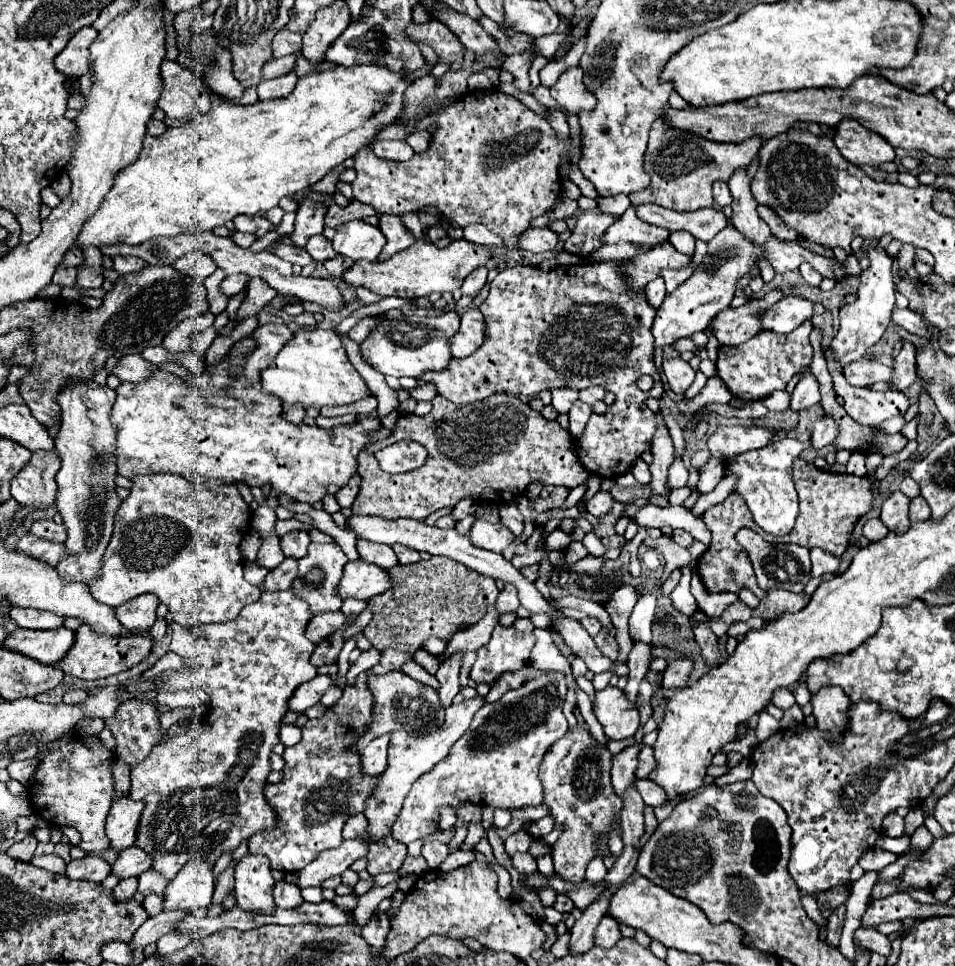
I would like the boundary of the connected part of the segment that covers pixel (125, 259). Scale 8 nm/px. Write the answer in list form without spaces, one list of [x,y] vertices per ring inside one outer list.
[[[114,256],[114,258],[112,258],[112,262],[114,262],[114,270],[116,270],[118,274],[140,272],[140,270],[146,266],[146,262],[144,262],[144,260],[134,258],[134,256]]]

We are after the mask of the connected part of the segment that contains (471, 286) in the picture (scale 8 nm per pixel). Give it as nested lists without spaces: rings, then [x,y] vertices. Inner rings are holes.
[[[478,266],[476,270],[472,270],[472,274],[468,274],[468,278],[464,280],[464,286],[462,286],[462,292],[464,294],[470,294],[470,296],[476,296],[480,294],[480,290],[484,288],[486,284],[486,268],[484,266]]]

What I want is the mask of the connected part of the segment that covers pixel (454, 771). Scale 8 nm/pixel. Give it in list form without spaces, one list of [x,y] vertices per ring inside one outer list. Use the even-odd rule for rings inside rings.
[[[548,672],[522,684],[518,690],[508,690],[498,702],[484,704],[476,712],[476,718],[472,718],[464,736],[456,740],[448,758],[414,782],[394,824],[392,838],[408,844],[434,834],[438,828],[436,822],[440,818],[440,808],[458,808],[458,804],[466,800],[506,810],[542,804],[538,768],[548,748],[568,730],[568,720],[562,714],[566,690],[566,676],[562,672]]]

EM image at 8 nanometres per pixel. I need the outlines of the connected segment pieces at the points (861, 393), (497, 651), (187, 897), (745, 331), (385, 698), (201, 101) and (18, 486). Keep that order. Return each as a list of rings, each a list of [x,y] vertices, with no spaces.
[[[824,346],[824,358],[832,376],[834,392],[844,398],[844,408],[852,420],[864,426],[876,428],[880,422],[904,414],[908,410],[908,398],[902,392],[872,392],[868,388],[850,386],[842,374],[842,366],[834,360],[832,346]]]
[[[496,624],[488,644],[476,650],[476,662],[470,678],[480,684],[492,686],[500,674],[518,672],[528,664],[530,650],[534,648],[534,634],[516,632],[512,626]]]
[[[194,858],[176,874],[164,892],[166,910],[194,910],[212,904],[214,892],[214,866],[208,866],[204,858]]]
[[[772,290],[762,298],[754,298],[740,308],[722,310],[710,324],[716,340],[722,346],[738,346],[750,340],[760,332],[760,312],[774,302],[778,302],[784,294],[780,290]]]
[[[400,670],[382,676],[368,676],[368,688],[372,690],[372,698],[374,698],[374,710],[372,710],[374,718],[372,718],[372,726],[368,726],[368,734],[362,734],[360,742],[356,742],[356,750],[362,750],[374,738],[392,734],[396,730],[404,730],[412,736],[424,736],[438,730],[444,724],[444,708],[440,706],[438,692],[422,682],[412,680]]]
[[[164,60],[160,66],[160,76],[162,96],[156,106],[162,108],[168,118],[184,120],[194,112],[204,114],[212,108],[208,94],[188,68],[182,68],[178,62]]]
[[[38,450],[32,454],[30,462],[12,480],[12,498],[34,510],[44,510],[56,504],[58,484],[54,480],[60,470],[60,458],[56,450]]]

